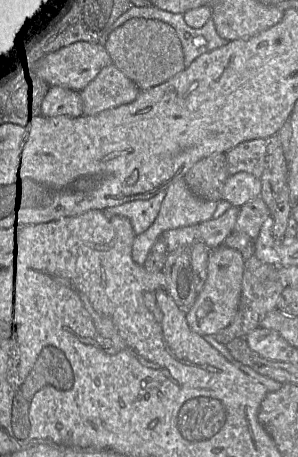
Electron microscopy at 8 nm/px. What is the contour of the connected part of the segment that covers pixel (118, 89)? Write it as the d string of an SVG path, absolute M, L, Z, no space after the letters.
M111 64L80 92L83 116L97 115L105 110L129 104L139 93L140 89L136 84Z

